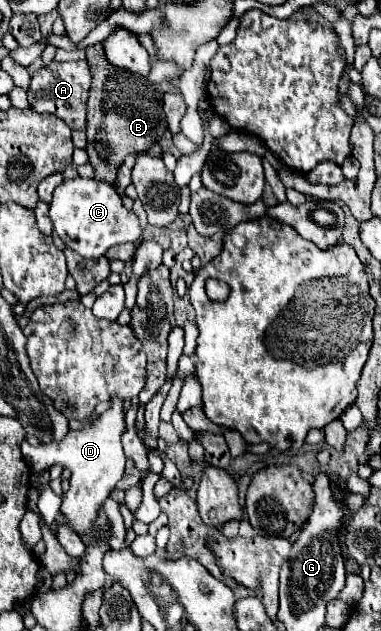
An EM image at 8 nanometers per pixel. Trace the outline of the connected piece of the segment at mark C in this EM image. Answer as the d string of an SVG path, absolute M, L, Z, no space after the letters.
M70 178L64 180L54 190L54 198L50 202L50 220L54 224L54 232L62 238L62 242L78 252L84 258L98 260L106 254L108 248L124 242L140 242L142 240L142 226L134 210L128 210L116 188L108 182L96 178Z

